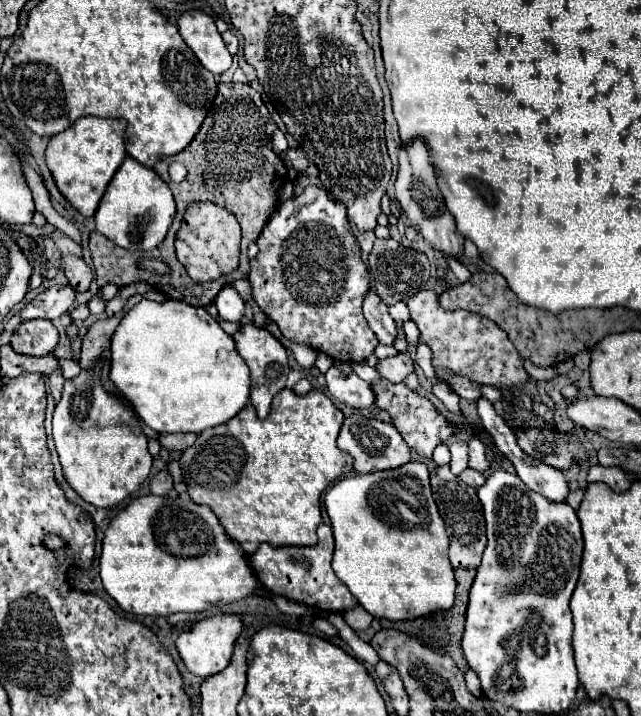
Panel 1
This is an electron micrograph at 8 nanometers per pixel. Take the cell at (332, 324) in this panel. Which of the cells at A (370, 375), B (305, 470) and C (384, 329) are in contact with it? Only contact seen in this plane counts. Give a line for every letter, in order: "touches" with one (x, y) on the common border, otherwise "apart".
A: touches (358, 362)
B: apart
C: touches (366, 320)

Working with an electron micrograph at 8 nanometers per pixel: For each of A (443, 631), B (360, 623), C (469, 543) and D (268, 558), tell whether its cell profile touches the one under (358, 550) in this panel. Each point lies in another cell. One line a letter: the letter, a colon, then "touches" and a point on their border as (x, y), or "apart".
A: touches (430, 613)
B: touches (366, 610)
C: touches (441, 518)
D: touches (334, 572)

